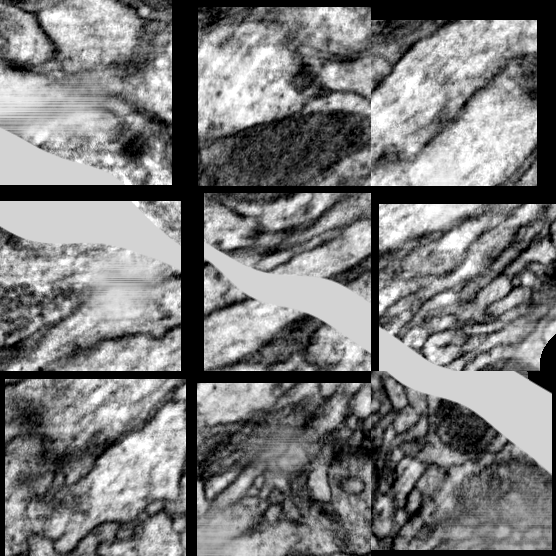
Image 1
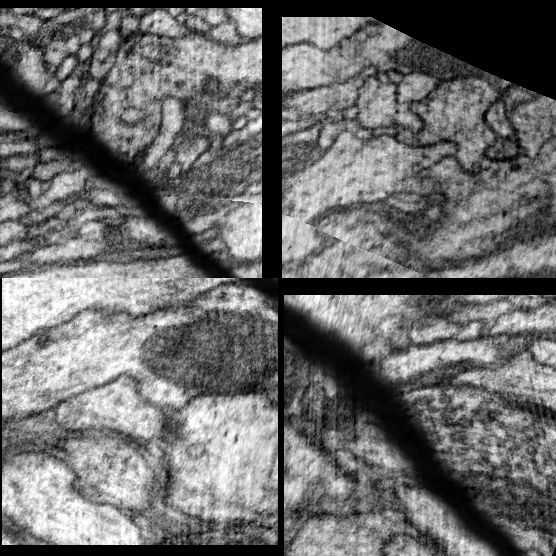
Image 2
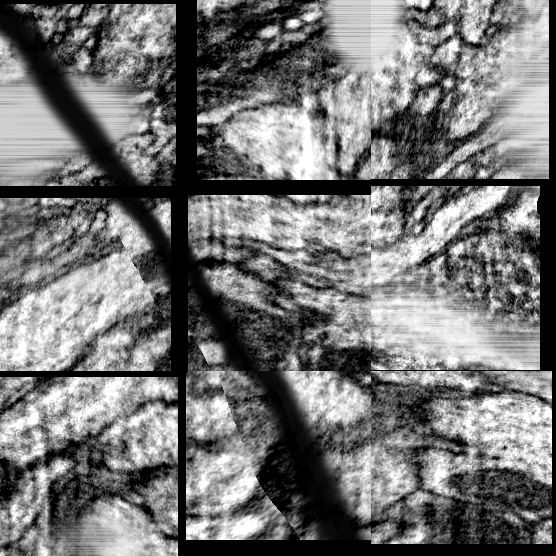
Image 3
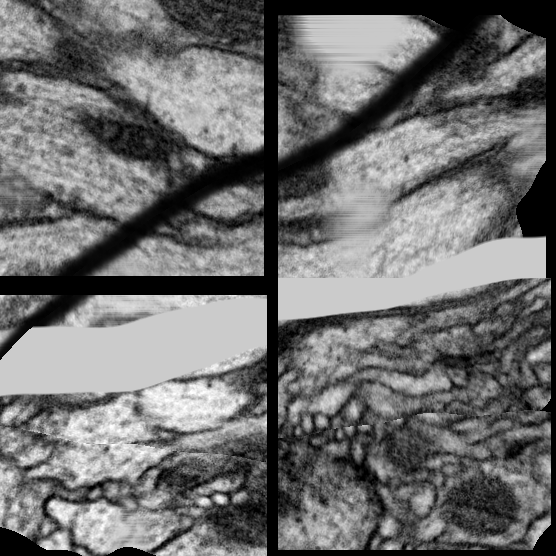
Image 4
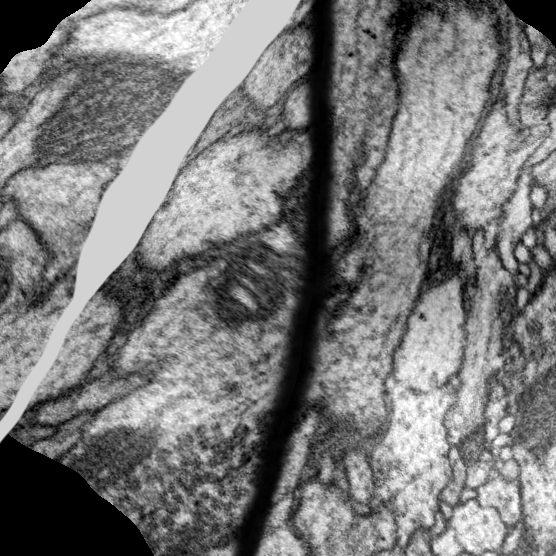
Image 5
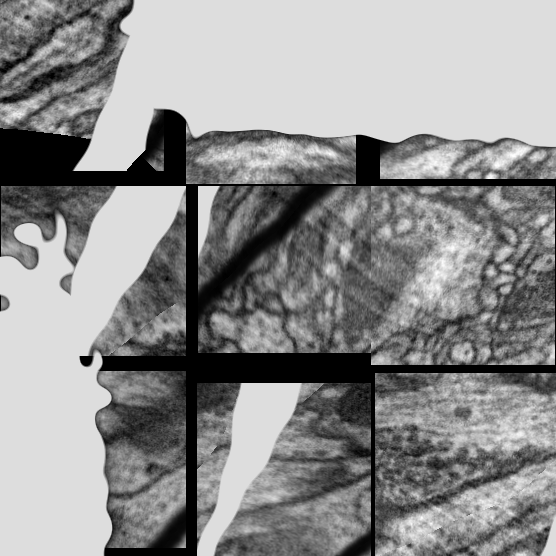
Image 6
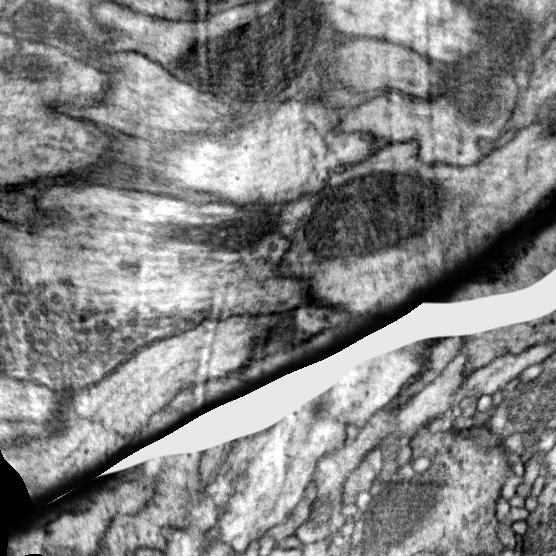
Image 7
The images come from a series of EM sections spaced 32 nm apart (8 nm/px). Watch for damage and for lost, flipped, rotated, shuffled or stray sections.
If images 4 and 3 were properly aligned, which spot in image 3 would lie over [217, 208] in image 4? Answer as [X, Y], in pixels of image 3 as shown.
[222, 273]

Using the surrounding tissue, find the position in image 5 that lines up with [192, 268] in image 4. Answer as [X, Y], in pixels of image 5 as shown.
[385, 288]

